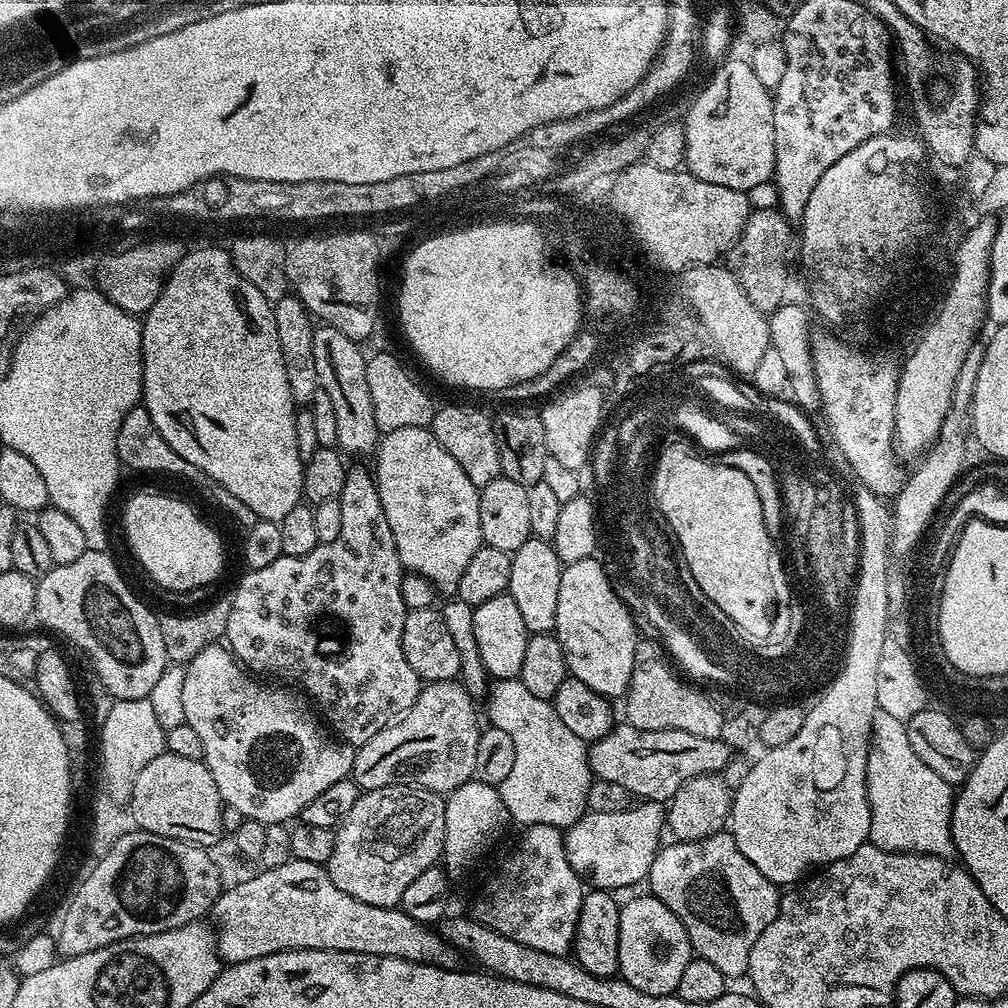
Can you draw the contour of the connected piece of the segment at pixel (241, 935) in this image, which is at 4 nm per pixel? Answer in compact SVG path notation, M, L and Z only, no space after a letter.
M290 859L282 866L266 868L257 873L253 880L244 880L237 888L225 887L212 907L210 916L211 919L216 919L216 953L225 965L250 962L250 958L266 958L266 954L290 950L326 950L406 958L410 962L433 964L439 968L457 967L456 949L435 927L420 924L400 911L399 907L370 906L366 902L350 898L350 894L342 894L342 890L338 890L338 886L334 886L334 882L328 877L325 865Z

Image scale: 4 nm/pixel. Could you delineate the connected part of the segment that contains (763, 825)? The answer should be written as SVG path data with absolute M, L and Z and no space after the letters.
M852 656L852 660L856 660L856 664L848 664L848 672L837 671L832 677L831 683L815 697L816 705L812 709L809 707L804 713L802 730L798 730L798 734L794 734L794 738L790 738L790 742L777 748L767 749L762 758L750 763L749 773L732 793L730 831L734 842L738 846L738 850L742 850L742 854L746 854L746 858L750 862L754 862L756 869L761 874L766 874L766 878L770 878L770 882L777 886L795 885L797 882L803 881L813 870L819 870L839 860L845 860L850 854L854 854L854 850L858 850L858 846L869 843L871 808L868 805L866 770L869 740L872 736L871 724L874 722L876 712L872 706L872 696L880 700L882 689L878 677L872 680L872 676L868 676L868 668L864 668L864 672L860 672L860 664L868 664L868 660L878 660L876 656Z

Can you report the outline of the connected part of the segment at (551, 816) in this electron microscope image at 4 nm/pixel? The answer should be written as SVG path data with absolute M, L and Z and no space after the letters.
M519 678L495 681L487 704L487 723L498 730L506 730L514 742L514 770L510 770L500 793L511 819L517 820L520 826L541 824L561 830L578 822L588 808L588 795L594 779L586 741L578 738L578 734L558 718L552 700L530 694Z

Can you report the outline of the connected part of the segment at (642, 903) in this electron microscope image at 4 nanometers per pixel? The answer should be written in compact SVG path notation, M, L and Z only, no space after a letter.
M645 894L620 905L618 922L619 975L646 994L673 994L682 979L682 970L694 959L682 922L657 896Z

